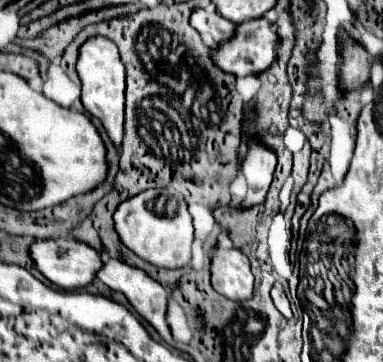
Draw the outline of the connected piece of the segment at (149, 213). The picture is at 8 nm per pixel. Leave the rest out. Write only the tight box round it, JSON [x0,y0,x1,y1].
[113,189,193,269]

